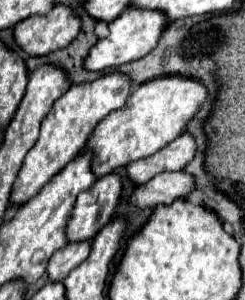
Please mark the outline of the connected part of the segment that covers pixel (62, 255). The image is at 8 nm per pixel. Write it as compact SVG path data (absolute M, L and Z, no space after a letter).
M68 242L64 248L54 252L48 262L48 278L50 280L64 280L72 268L82 264L90 254L90 242Z

